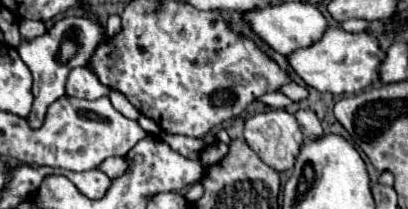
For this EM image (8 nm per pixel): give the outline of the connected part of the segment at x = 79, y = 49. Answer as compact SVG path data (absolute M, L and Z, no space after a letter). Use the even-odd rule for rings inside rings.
M66 16L64 20L56 22L44 36L28 40L28 42L20 42L18 54L34 76L34 86L32 86L34 106L28 116L28 124L32 130L42 128L48 106L64 96L64 82L66 82L70 68L86 64L86 56L90 56L90 52L94 52L94 48L102 42L100 36L102 36L102 24L98 20L80 18L80 16ZM66 42L74 42L74 50L66 52L64 50Z

